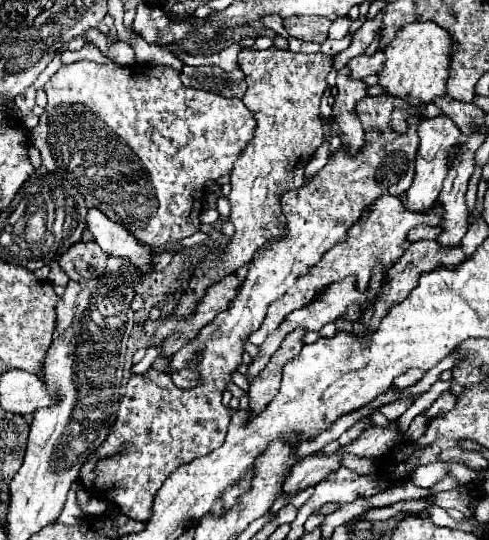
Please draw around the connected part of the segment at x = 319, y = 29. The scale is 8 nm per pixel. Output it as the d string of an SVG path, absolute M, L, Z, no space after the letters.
M288 17L284 19L284 27L290 33L290 37L312 41L312 43L324 43L328 37L330 27L328 17Z

